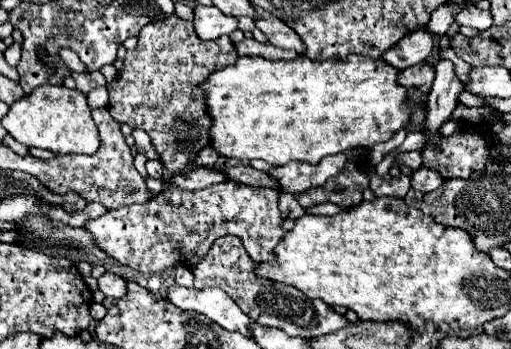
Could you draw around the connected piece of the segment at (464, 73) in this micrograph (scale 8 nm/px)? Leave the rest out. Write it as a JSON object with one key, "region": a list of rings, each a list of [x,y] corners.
{"region":[[[448,48],[446,52],[440,52],[440,58],[448,58],[452,64],[454,64],[454,68],[456,68],[456,76],[460,78],[460,82],[462,84],[468,84],[470,82],[470,66],[468,64],[464,64],[464,60],[460,60],[454,52],[452,52],[452,48]]]}

